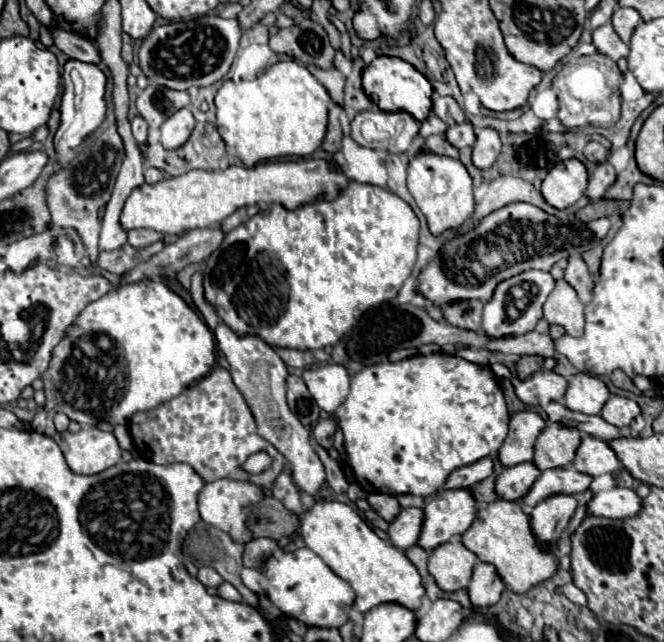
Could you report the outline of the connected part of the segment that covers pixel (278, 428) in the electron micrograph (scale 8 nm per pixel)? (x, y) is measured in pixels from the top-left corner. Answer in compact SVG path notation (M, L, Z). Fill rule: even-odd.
M219 322L217 328L213 330L213 336L217 340L217 348L225 354L231 366L229 372L233 376L233 384L237 386L237 390L247 400L247 406L251 408L259 436L273 444L291 464L291 478L299 492L315 496L325 484L325 468L309 442L309 430L297 420L297 416L287 406L285 400L287 366L275 354L275 350L255 334L247 334L241 338L225 322Z

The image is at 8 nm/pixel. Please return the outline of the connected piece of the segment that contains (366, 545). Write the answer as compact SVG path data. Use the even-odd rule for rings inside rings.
M317 502L303 514L301 536L305 546L319 554L357 594L353 608L361 614L383 602L395 602L407 610L419 610L425 588L415 564L395 546L381 540L349 506L341 502Z

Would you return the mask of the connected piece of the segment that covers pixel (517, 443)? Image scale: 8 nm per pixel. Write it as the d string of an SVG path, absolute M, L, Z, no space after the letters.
M517 412L511 416L509 434L499 448L499 462L509 468L533 458L533 446L541 430L545 428L545 420L535 412Z

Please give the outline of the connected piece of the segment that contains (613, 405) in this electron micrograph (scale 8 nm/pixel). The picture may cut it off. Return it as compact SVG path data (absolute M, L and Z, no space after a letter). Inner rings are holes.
M611 396L601 410L601 418L617 428L629 426L637 414L641 414L637 402L623 396Z

